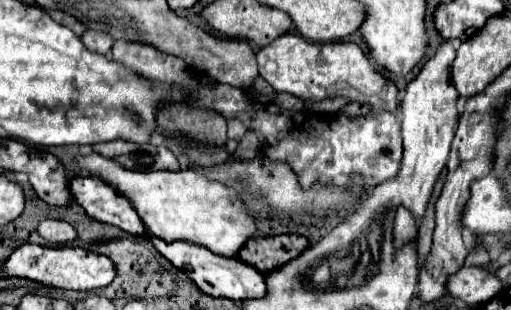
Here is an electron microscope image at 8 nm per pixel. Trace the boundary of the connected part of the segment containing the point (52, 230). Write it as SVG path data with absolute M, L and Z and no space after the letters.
M45 219L39 223L37 233L49 243L49 245L65 245L65 243L73 243L77 239L77 231L65 223L65 221L51 221Z

